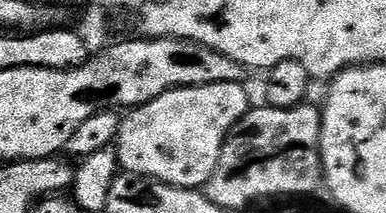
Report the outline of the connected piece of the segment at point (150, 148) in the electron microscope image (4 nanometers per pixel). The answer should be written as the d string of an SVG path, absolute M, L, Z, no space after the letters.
M243 83L179 87L162 93L162 97L146 105L129 110L120 120L120 136L114 144L119 166L127 174L143 175L146 179L157 179L160 183L169 183L175 187L203 188L204 184L212 180L218 157L229 135L233 134L237 121L250 110L248 89Z

